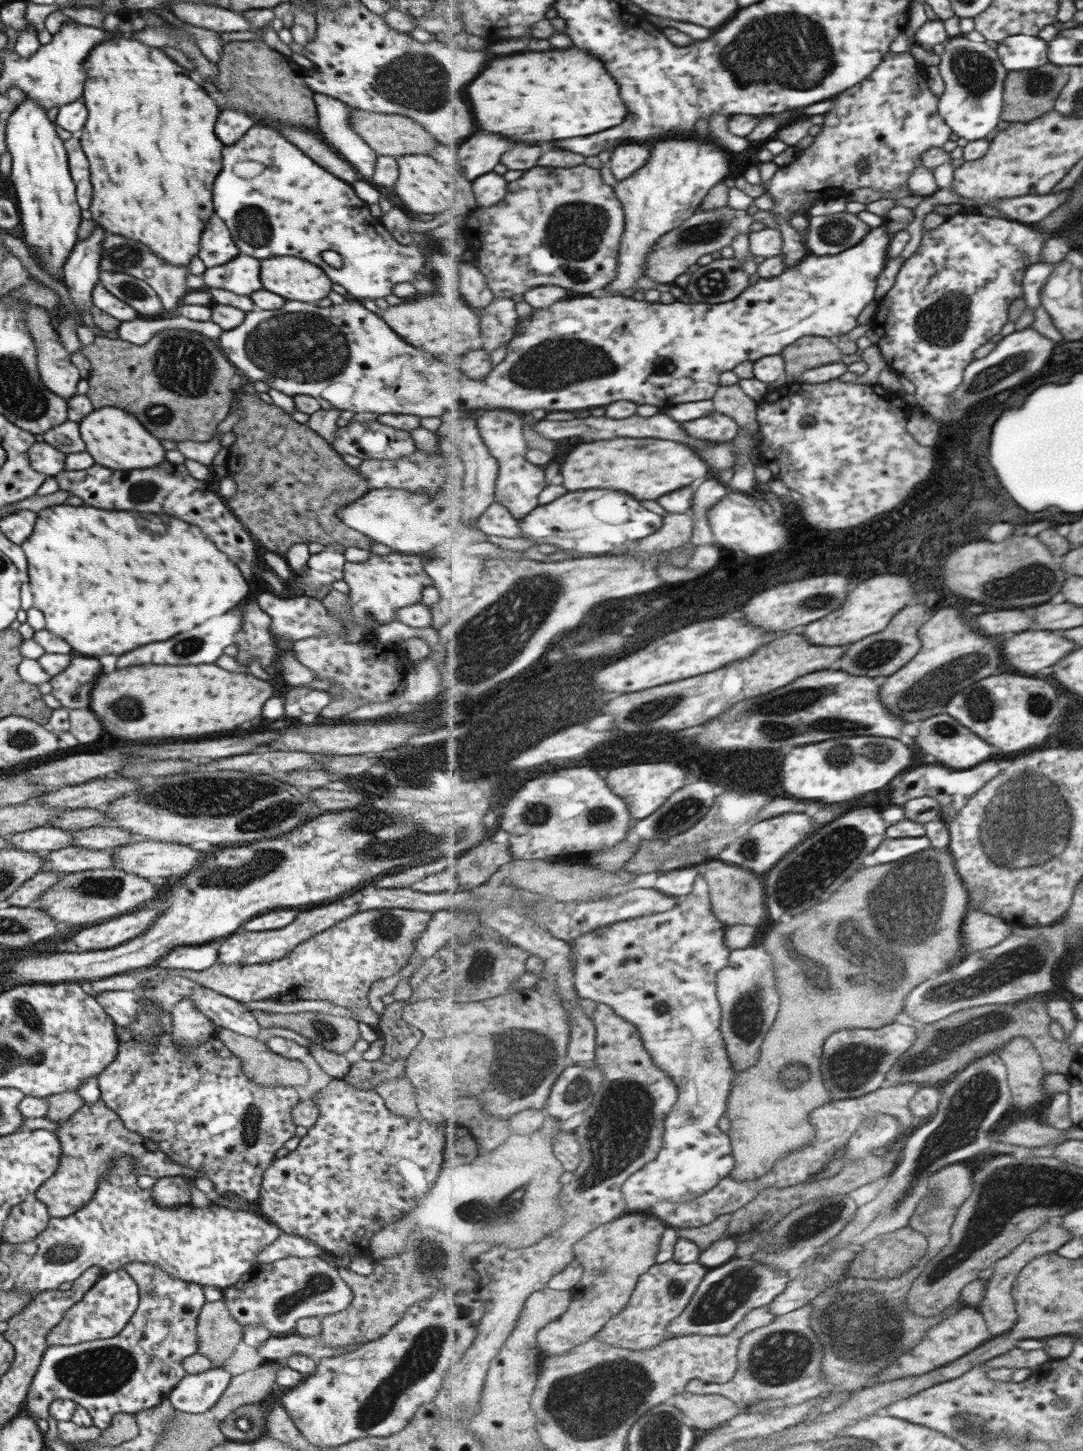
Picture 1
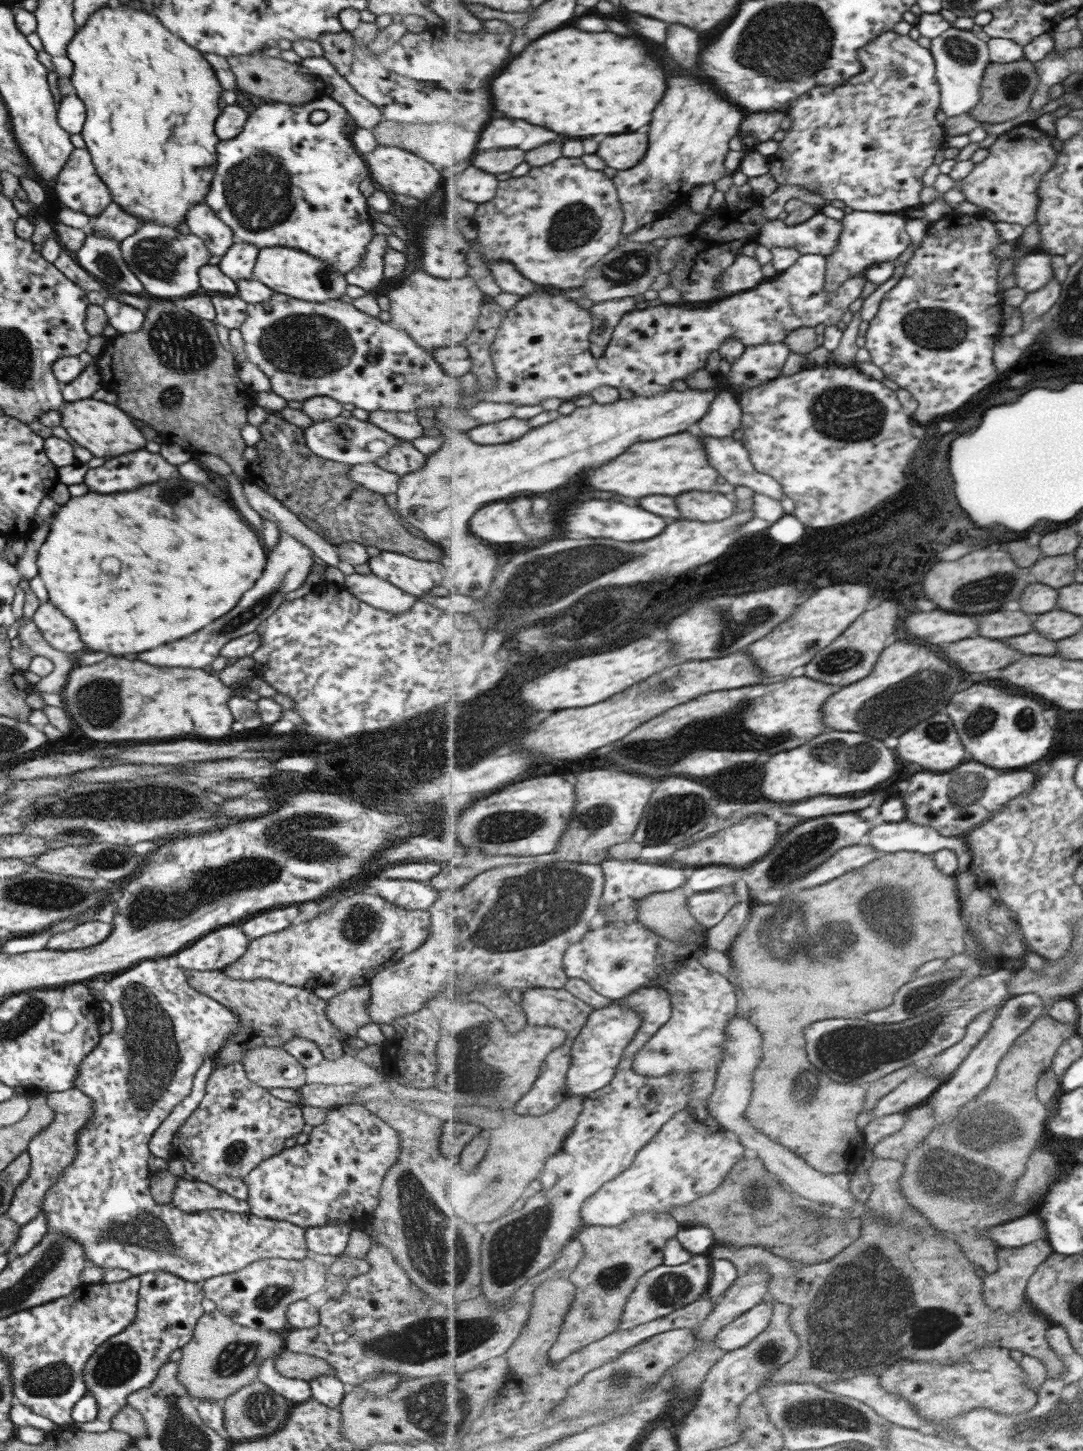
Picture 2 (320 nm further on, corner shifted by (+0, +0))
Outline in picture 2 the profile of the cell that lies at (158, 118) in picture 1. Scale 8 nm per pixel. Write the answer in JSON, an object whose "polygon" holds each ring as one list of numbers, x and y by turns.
{"polygon":[[103,6,97,12,93,12,87,18,87,24,83,24,66,44,65,57,70,60,72,65,70,82,73,90,75,90,74,95,84,104,86,112,79,134,84,140,85,149,90,154,91,164,95,169,95,173,109,188,113,202,119,204,125,212,140,218,142,222,147,221,155,223,157,226,176,228,179,222,183,222,187,210,195,206,197,202,203,203,203,196,207,192,209,180,211,180,213,170,215,170,215,144,219,140,213,134,213,122,215,122,215,118,219,116,223,109,223,104,219,104,219,100,221,100,221,93,224,91,214,73,215,70,205,60,202,53,185,44,185,41,181,40,177,35,169,32,157,20,156,16,151,13,141,12,141,10,133,10,131,6,127,6,127,8,123,6,123,10,121,8,109,10,107,6]]}

